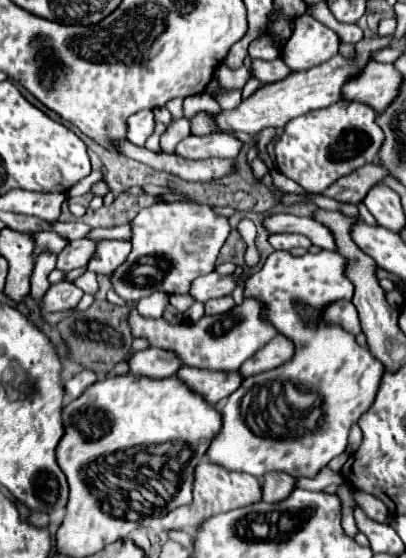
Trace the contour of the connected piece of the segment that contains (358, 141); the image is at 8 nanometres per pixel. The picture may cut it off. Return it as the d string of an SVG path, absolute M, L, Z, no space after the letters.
M350 100L294 118L276 142L280 172L310 192L324 192L338 178L376 160L384 138L376 118L378 114L370 106Z

